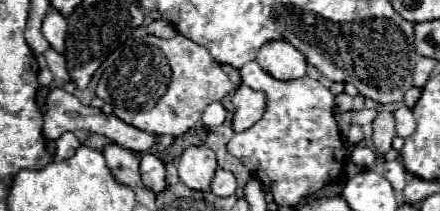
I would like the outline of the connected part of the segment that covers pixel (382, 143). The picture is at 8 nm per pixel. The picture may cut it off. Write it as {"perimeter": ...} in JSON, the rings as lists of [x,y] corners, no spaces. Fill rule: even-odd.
{"perimeter":[[[381,110],[373,122],[373,144],[377,152],[387,154],[391,150],[393,138],[395,138],[395,116],[393,112]]]}

